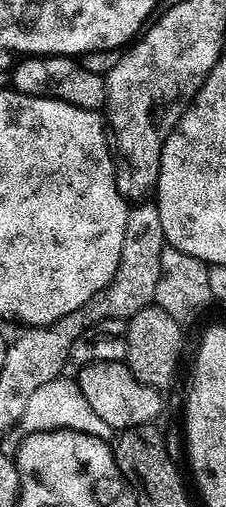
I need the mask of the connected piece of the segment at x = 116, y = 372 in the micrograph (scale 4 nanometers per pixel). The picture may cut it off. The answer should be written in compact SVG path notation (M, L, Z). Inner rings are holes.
M109 361L108 363L92 363L83 365L77 370L76 380L80 391L84 391L84 399L88 399L92 411L108 423L115 431L134 429L138 425L157 422L162 413L162 397L153 385L140 383L136 375L132 375L130 366L125 361Z

